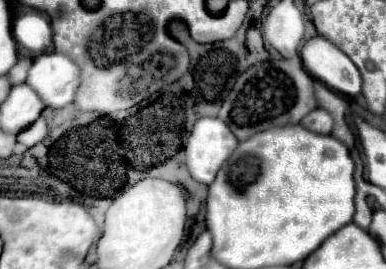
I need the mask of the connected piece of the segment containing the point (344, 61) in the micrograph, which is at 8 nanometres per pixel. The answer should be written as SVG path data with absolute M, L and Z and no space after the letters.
M316 36L300 50L304 68L328 88L350 98L362 92L362 76L356 64L330 40Z

